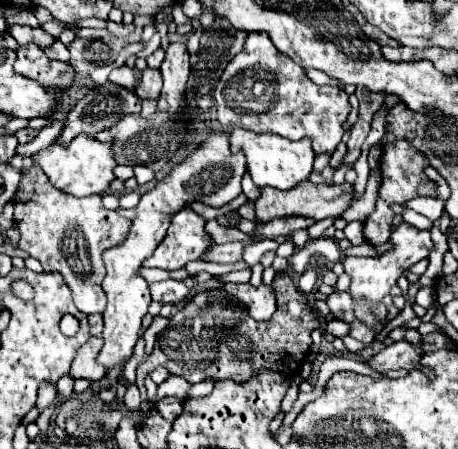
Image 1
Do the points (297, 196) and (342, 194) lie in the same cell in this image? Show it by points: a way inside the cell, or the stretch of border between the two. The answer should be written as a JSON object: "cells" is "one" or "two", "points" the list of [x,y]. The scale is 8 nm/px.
{"cells":"one","points":[[321,203]]}

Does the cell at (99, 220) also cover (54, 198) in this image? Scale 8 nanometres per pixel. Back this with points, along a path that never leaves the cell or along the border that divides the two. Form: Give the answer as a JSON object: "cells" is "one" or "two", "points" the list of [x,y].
{"cells":"one","points":[[75,212]]}

